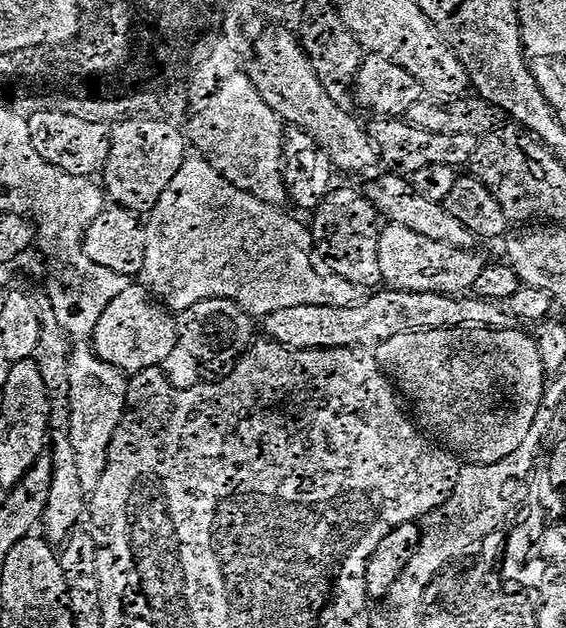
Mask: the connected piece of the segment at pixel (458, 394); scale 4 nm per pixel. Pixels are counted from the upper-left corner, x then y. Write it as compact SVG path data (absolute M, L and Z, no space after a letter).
M477 327L472 331L440 329L395 335L395 339L387 339L387 343L378 345L375 352L386 377L413 400L421 416L420 424L426 430L433 429L438 417L441 426L437 429L436 440L469 465L494 465L510 457L523 439L527 439L527 431L531 431L531 423L535 423L535 415L545 398L547 374L539 359L536 340L512 327L496 331L488 327Z

